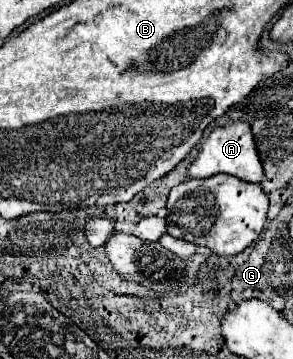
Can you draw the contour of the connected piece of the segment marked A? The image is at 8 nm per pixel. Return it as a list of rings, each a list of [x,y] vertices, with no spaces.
[[[235,122],[229,126],[215,128],[209,138],[201,144],[197,160],[189,166],[189,178],[209,178],[215,174],[231,174],[245,182],[261,182],[263,166],[255,148],[255,140],[251,134],[251,126],[247,122]]]

